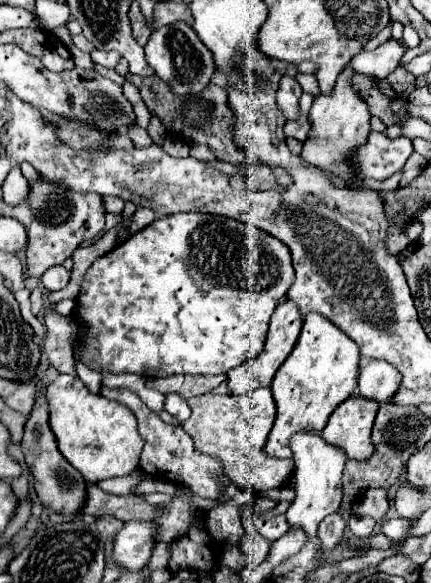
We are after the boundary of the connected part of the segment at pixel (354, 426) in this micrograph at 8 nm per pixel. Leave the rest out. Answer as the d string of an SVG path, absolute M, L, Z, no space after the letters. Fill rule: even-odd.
M363 396L347 398L331 414L323 430L323 440L339 446L347 460L367 460L375 452L375 446L371 444L371 428L377 408L377 402L365 400Z

